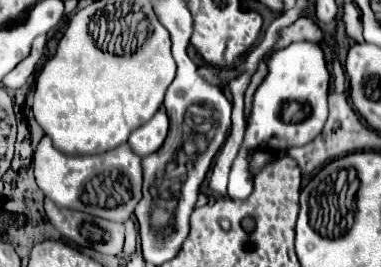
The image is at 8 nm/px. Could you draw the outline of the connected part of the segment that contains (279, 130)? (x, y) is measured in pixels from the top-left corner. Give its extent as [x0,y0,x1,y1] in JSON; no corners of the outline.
[227,42,329,200]

